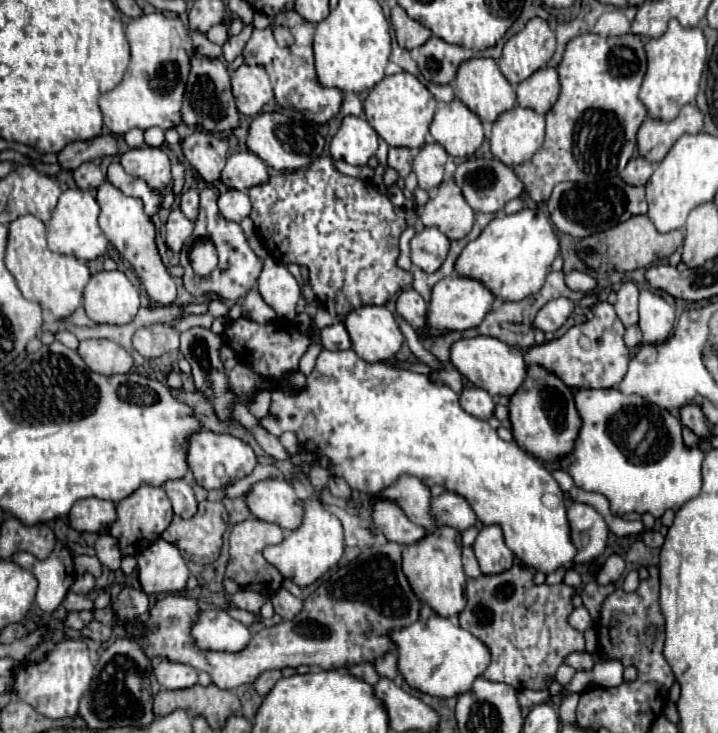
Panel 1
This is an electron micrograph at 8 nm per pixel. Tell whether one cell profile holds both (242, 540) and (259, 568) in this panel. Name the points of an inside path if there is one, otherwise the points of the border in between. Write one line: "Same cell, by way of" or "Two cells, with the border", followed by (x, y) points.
Same cell, by way of (244, 559)

